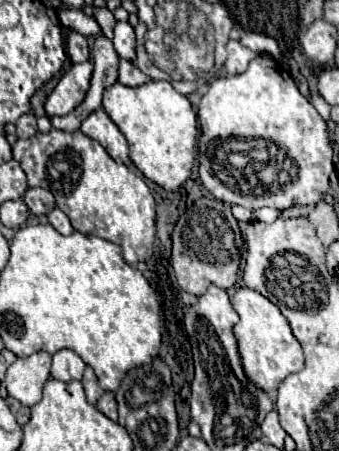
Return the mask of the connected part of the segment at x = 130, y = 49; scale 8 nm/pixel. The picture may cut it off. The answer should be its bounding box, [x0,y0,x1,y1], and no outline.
[112,21,136,61]

